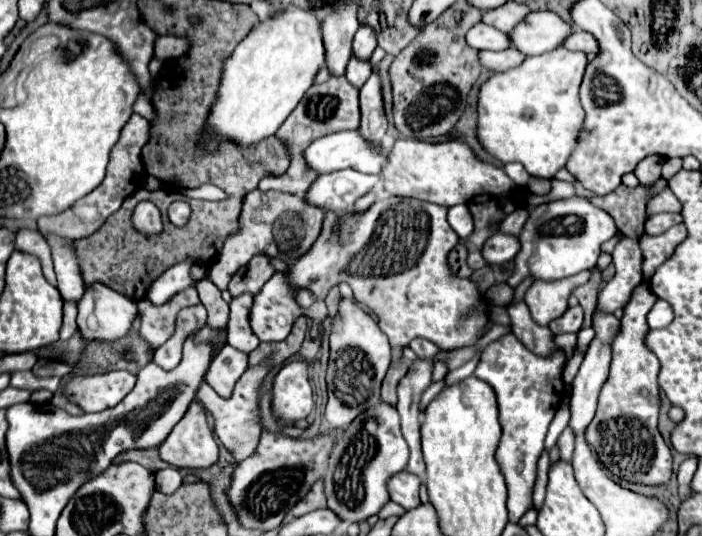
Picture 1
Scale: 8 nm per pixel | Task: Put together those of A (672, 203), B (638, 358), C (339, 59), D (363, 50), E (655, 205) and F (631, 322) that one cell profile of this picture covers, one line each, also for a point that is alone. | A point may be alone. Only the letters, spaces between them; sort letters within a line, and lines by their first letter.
A E
B F
C
D

